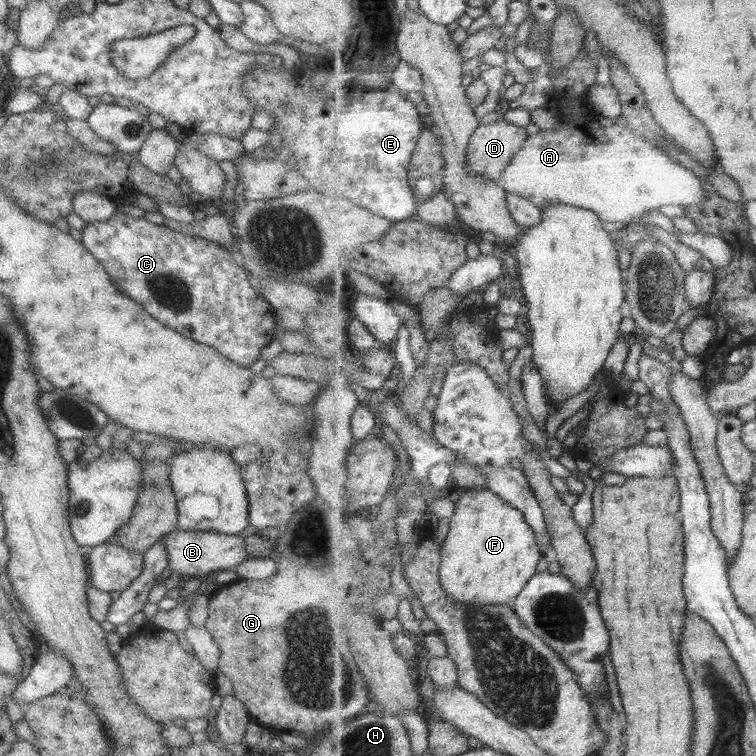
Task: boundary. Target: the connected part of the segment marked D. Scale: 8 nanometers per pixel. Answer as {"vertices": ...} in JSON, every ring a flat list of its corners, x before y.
{"vertices":[[500,117,493,123,481,125,474,136,473,144,469,147,469,164,481,178,488,178,494,182,504,177,504,171,516,156,525,148,529,140,526,127,516,126,512,122]]}

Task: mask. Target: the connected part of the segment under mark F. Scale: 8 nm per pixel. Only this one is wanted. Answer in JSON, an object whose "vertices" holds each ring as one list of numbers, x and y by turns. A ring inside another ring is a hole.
{"vertices":[[486,487,484,488,474,488,469,489,460,497,457,502,458,508,456,509,456,515,452,517,451,520,451,531,449,537,446,539,442,548,442,566,441,566,441,575,442,575,442,585,444,589,450,593,450,597,454,601,462,601,462,603,470,603,470,605,488,605,488,604,513,604,517,598,524,592,524,589,528,586,528,583,538,574,538,564,543,558,541,546,539,545,539,537,537,532,534,530,534,527,529,523,529,520,526,519,526,513,518,507,514,507,510,501,506,501,502,495,498,495,497,492,494,492]]}

